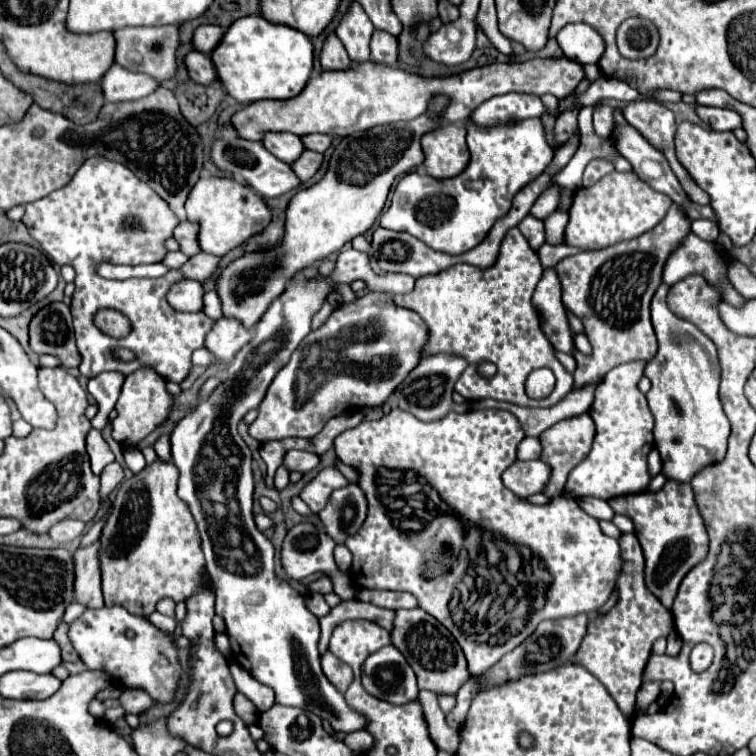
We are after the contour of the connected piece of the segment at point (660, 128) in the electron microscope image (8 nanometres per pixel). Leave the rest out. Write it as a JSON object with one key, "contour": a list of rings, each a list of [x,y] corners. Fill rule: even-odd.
{"contour":[[[638,99],[638,101],[632,101],[632,103],[628,103],[622,111],[624,111],[624,117],[628,119],[628,123],[630,123],[636,131],[640,131],[640,133],[642,133],[642,137],[644,137],[648,143],[652,143],[658,151],[662,151],[662,153],[664,153],[664,157],[668,159],[668,163],[670,163],[672,171],[676,173],[676,177],[680,179],[680,183],[682,183],[684,191],[688,193],[688,197],[690,197],[694,203],[698,203],[698,205],[708,205],[708,203],[710,203],[708,193],[706,193],[706,191],[702,191],[702,189],[692,181],[692,177],[688,175],[688,171],[684,171],[684,167],[680,165],[680,161],[678,161],[678,157],[676,157],[676,149],[674,149],[676,117],[674,117],[674,113],[672,113],[666,105],[656,103],[656,101],[652,101],[652,99]]]}

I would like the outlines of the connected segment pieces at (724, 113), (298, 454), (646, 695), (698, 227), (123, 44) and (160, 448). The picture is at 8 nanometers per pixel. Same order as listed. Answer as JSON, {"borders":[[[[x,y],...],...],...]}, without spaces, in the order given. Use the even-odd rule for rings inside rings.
{"borders":[[[[698,107],[698,117],[704,119],[704,123],[712,125],[714,131],[730,131],[742,127],[740,113],[732,109],[720,109],[720,107]]],[[[288,451],[282,459],[282,467],[286,467],[288,471],[298,471],[298,473],[306,473],[314,469],[316,465],[318,465],[318,455],[308,451]]],[[[650,681],[650,683],[644,683],[638,691],[638,701],[636,701],[636,707],[638,707],[638,713],[646,713],[648,707],[658,699],[660,695],[660,685],[662,681]]],[[[696,219],[696,221],[692,221],[692,233],[704,241],[716,241],[718,225],[708,219]]],[[[124,27],[114,31],[116,37],[116,55],[114,63],[128,67],[134,73],[144,73],[154,77],[156,81],[164,81],[174,77],[176,71],[176,49],[178,49],[178,27]],[[128,53],[128,61],[126,61]]],[[[162,435],[154,444],[154,449],[157,456],[162,459],[162,461],[171,461],[171,447],[170,447],[170,436]]]]}

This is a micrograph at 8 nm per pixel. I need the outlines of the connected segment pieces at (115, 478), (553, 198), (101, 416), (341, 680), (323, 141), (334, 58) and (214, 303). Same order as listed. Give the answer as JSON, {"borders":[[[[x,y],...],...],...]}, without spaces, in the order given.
{"borders":[[[[110,463],[110,465],[102,471],[100,479],[102,479],[102,501],[106,501],[108,495],[110,495],[110,491],[124,479],[122,465],[120,465],[120,463]]],[[[552,185],[552,189],[546,189],[534,203],[532,207],[532,215],[538,219],[546,219],[560,203],[560,185]]],[[[108,371],[100,373],[88,383],[88,393],[96,399],[98,403],[98,415],[92,419],[92,427],[102,431],[108,425],[108,413],[114,409],[120,389],[124,383],[124,373],[120,371]]],[[[326,651],[326,655],[322,657],[322,671],[340,693],[344,693],[352,683],[352,669],[340,659],[336,659],[330,651]]],[[[312,133],[312,135],[302,135],[300,137],[304,147],[310,149],[310,151],[318,151],[318,153],[324,153],[328,147],[330,147],[330,137],[324,135],[324,133]]],[[[330,33],[324,39],[322,51],[320,51],[320,65],[322,65],[322,69],[330,69],[330,71],[352,67],[352,61],[350,61],[342,41],[336,39],[336,33]]],[[[210,291],[204,295],[204,309],[202,309],[210,319],[220,319],[222,311],[220,311],[220,299],[216,295],[216,291]]]]}

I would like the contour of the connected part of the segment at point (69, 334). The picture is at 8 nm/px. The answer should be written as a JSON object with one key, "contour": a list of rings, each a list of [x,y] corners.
{"contour":[[[50,303],[42,307],[28,325],[30,349],[38,355],[48,353],[60,359],[64,367],[78,367],[80,353],[74,341],[72,315],[68,305]]]}

